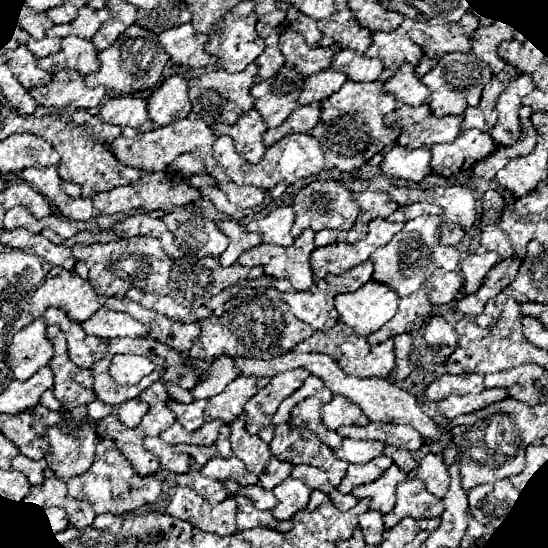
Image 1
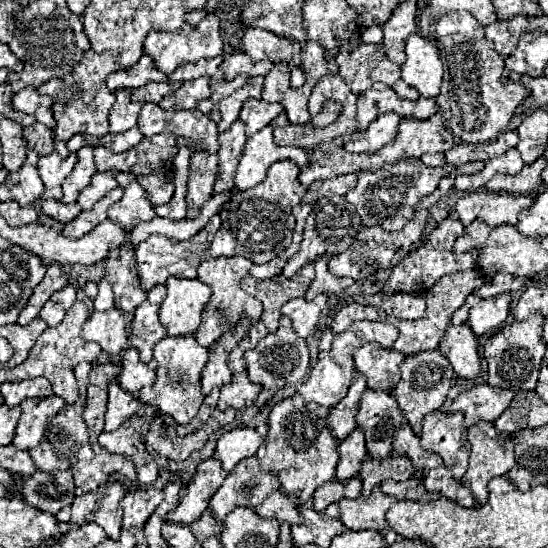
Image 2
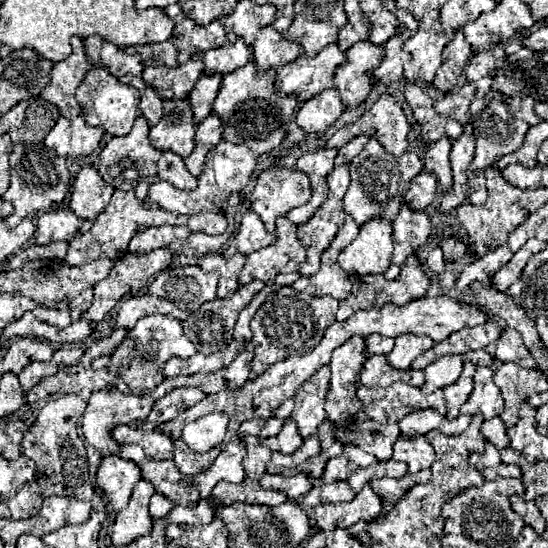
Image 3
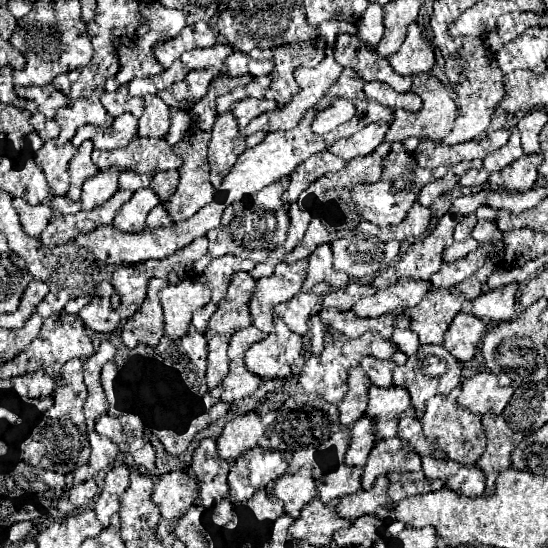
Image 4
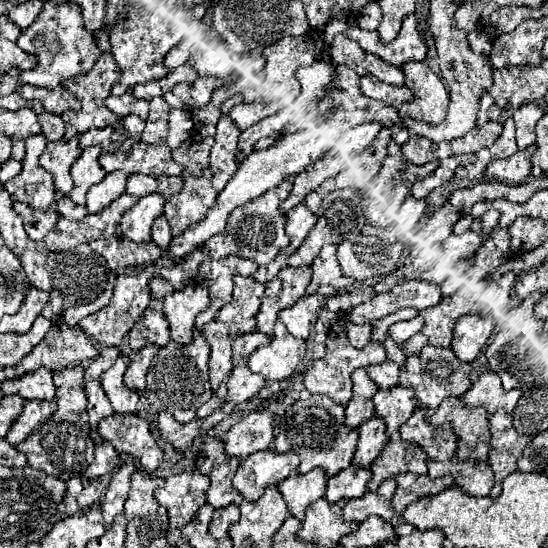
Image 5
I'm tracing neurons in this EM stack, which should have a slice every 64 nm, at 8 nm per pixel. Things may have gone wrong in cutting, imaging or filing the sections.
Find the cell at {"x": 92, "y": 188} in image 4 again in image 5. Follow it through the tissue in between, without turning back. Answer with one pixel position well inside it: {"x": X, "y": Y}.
{"x": 99, "y": 197}

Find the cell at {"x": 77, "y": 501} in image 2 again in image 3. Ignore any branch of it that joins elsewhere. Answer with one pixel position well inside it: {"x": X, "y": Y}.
{"x": 481, "y": 64}

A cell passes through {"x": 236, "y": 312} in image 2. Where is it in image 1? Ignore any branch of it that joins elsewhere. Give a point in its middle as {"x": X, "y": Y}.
{"x": 317, "y": 310}

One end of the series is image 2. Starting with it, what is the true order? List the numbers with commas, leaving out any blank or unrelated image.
2, 1, 3, 4, 5

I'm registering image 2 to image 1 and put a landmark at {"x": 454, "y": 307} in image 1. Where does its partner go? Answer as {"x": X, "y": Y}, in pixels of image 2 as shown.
{"x": 112, "y": 359}

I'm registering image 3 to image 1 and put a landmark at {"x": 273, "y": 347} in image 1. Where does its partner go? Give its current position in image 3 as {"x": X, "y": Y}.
{"x": 314, "y": 335}

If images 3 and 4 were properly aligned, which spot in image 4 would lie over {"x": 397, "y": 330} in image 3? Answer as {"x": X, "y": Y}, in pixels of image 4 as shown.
{"x": 147, "y": 227}

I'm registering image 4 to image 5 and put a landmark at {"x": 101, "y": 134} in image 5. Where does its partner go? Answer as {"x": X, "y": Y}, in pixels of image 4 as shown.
{"x": 96, "y": 129}

